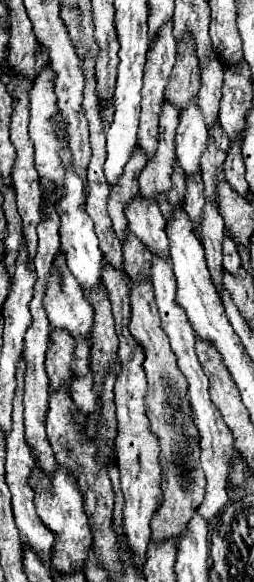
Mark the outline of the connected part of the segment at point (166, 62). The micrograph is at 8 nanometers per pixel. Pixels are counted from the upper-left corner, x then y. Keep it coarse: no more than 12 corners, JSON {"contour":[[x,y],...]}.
{"contour":[[167,23],[147,51],[141,89],[139,145],[153,157],[159,113],[175,65]]}

